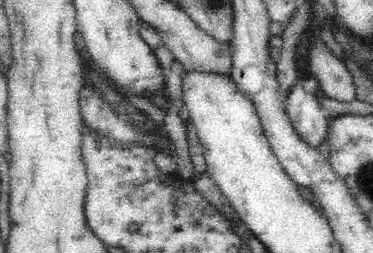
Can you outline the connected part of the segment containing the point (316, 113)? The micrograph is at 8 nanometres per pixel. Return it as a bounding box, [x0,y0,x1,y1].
[285,85,328,148]

